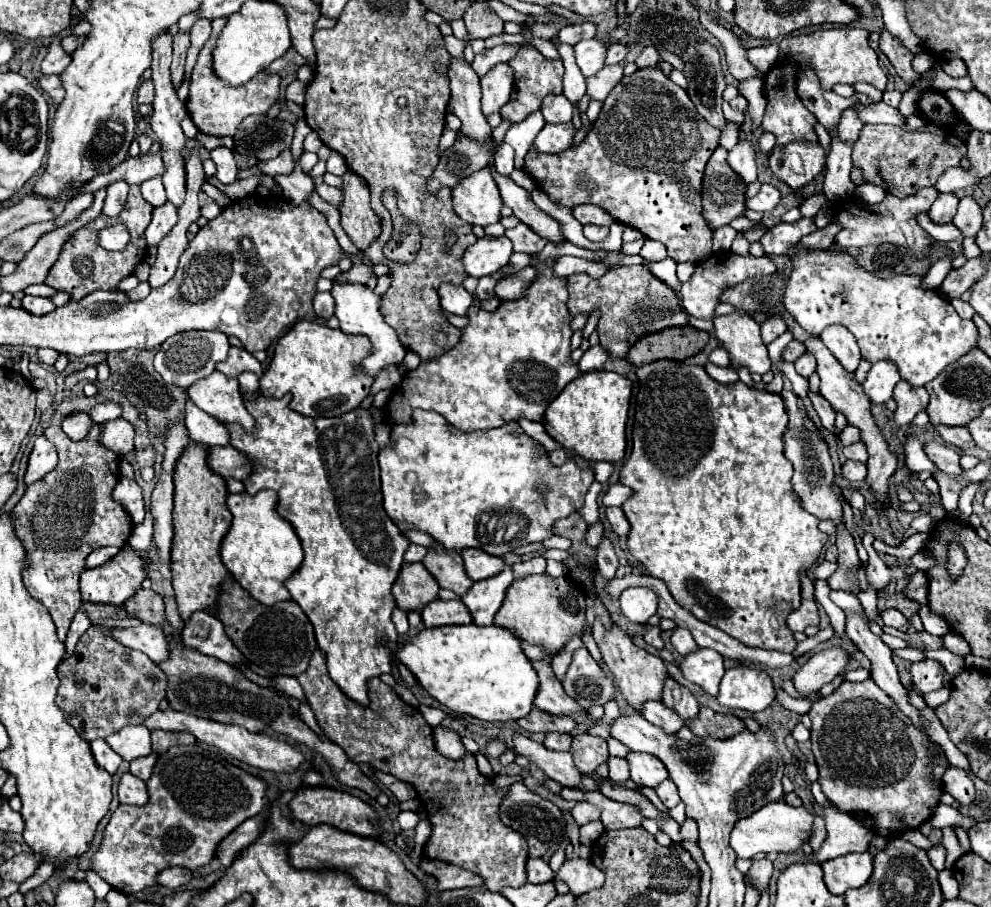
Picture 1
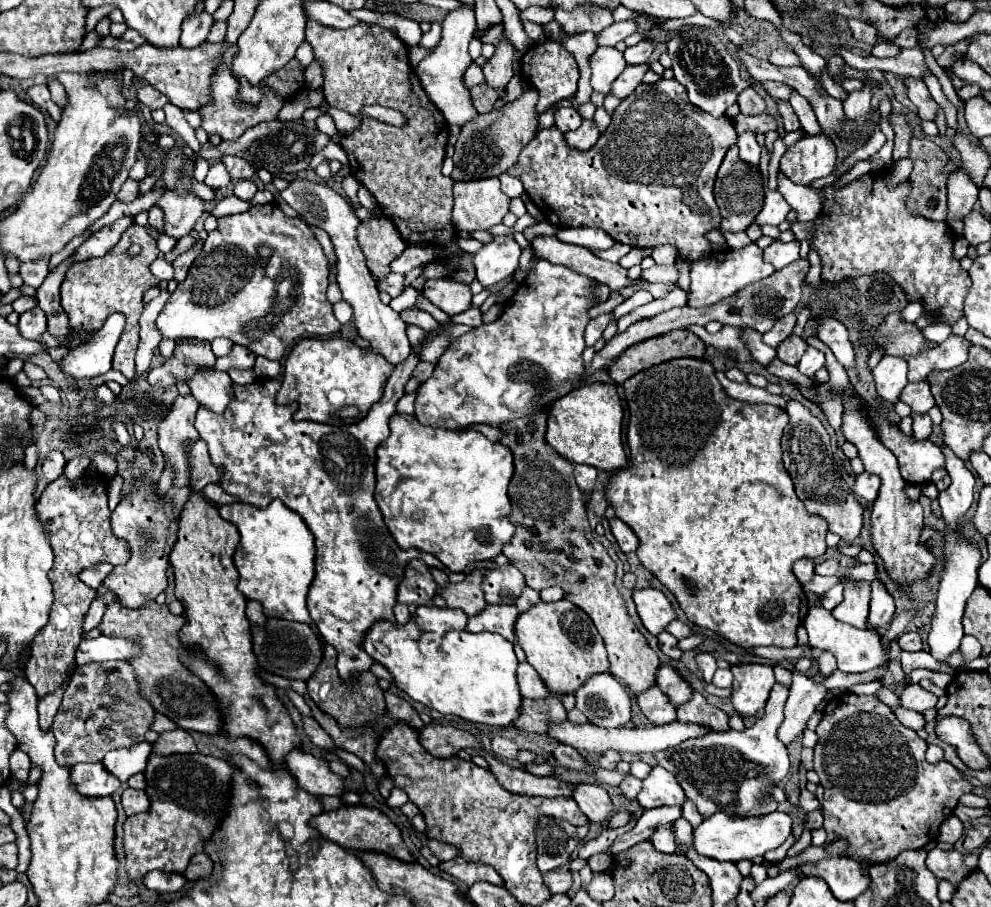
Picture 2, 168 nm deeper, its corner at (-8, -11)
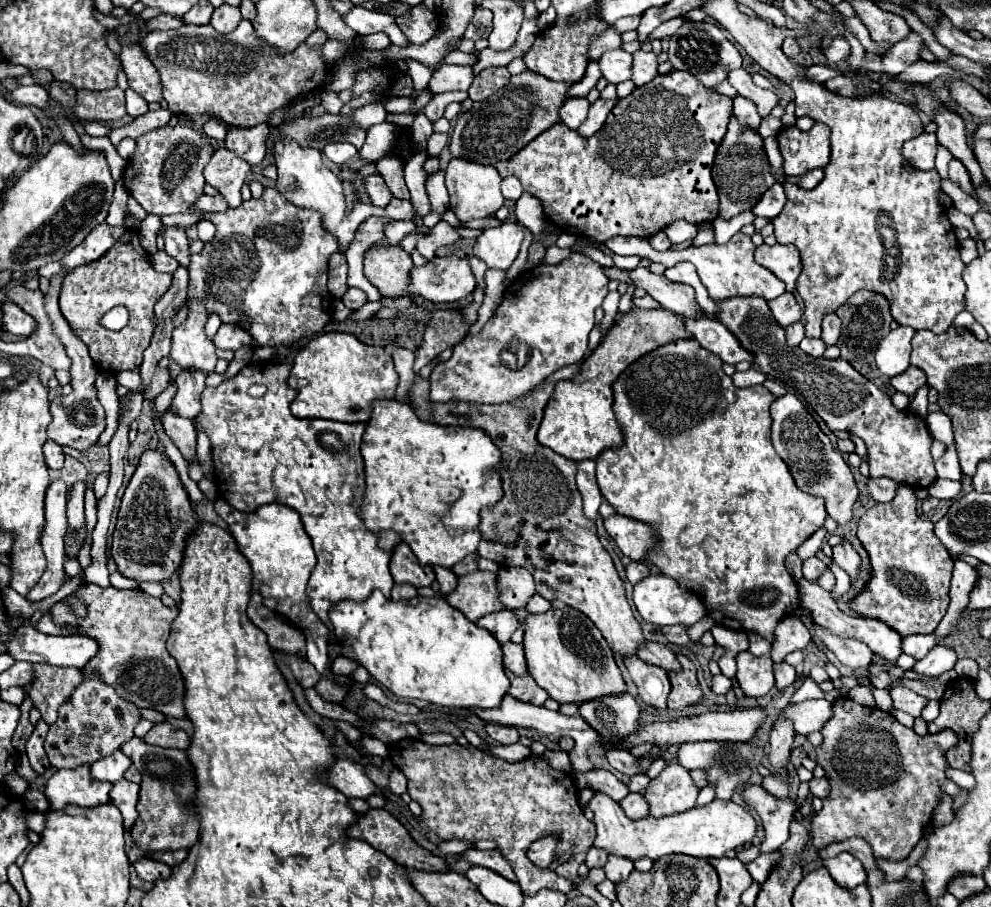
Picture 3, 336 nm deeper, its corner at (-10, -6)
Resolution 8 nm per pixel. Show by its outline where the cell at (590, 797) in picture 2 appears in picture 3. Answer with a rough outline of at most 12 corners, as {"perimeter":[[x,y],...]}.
{"perimeter":[[596,792],[594,846],[610,856],[722,858],[756,836],[750,810],[718,798],[628,818]]}

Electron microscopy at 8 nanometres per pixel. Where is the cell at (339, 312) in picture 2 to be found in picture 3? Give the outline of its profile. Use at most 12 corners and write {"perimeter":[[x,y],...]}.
{"perimeter":[[348,288],[342,296],[346,308],[356,310],[366,304],[360,288]]}

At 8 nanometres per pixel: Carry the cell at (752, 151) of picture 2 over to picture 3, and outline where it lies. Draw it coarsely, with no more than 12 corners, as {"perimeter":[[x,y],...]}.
{"perimeter":[[734,96],[734,116],[758,130],[756,104],[744,96]]}

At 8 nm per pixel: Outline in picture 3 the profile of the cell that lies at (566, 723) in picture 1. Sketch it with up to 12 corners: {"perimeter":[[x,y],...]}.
{"perimeter":[[510,670],[508,694],[520,702],[542,706],[548,694],[530,674],[514,676]]}

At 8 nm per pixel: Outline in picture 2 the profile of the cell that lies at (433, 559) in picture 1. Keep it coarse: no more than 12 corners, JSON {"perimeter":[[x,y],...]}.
{"perimeter":[[482,571],[470,579],[448,583],[438,595],[448,607],[468,617],[486,605],[480,583]]}

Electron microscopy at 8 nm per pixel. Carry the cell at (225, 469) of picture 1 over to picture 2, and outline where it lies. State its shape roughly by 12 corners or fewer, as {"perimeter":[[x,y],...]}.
{"perimeter":[[206,443],[192,449],[190,487],[200,491],[220,483],[224,469],[212,463]]}

